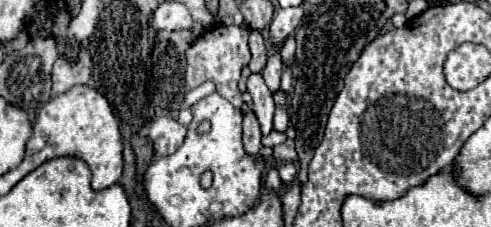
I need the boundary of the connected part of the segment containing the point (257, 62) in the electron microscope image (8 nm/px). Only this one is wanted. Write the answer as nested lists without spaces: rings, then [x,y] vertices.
[[[259,31],[250,33],[248,45],[251,52],[249,69],[251,69],[251,73],[261,73],[261,71],[265,69],[265,65],[267,65],[267,57],[269,57],[269,53],[267,53],[265,41],[263,41],[263,37],[261,37]]]

